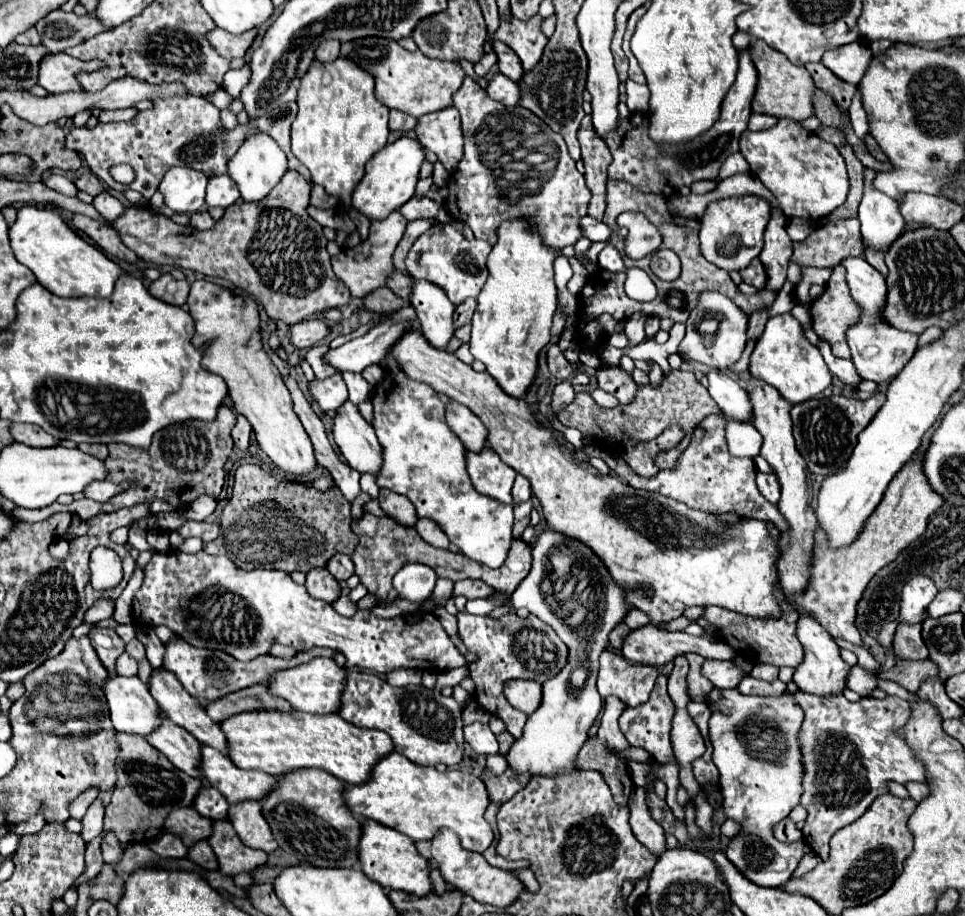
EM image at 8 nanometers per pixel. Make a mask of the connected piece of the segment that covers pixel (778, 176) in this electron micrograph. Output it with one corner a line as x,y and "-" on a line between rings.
781,118
777,126
763,132
745,130
739,146
751,172
773,192
787,218
817,222
847,200
849,178
839,150
795,120

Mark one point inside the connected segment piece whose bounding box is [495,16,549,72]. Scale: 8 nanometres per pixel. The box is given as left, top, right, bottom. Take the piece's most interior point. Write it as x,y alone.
526,38

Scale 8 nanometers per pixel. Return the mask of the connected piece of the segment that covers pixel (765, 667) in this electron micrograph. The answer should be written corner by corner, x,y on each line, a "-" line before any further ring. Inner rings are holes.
755,664
755,668
751,670
753,678
767,680
767,682
773,682
777,678
777,674
779,674
779,668
771,666
771,664

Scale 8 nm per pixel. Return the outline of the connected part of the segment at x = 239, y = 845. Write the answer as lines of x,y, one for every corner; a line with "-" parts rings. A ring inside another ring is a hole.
213,822
213,836
209,844
219,860
219,870
227,876
239,872
253,872
267,862
267,854
245,846
229,822

